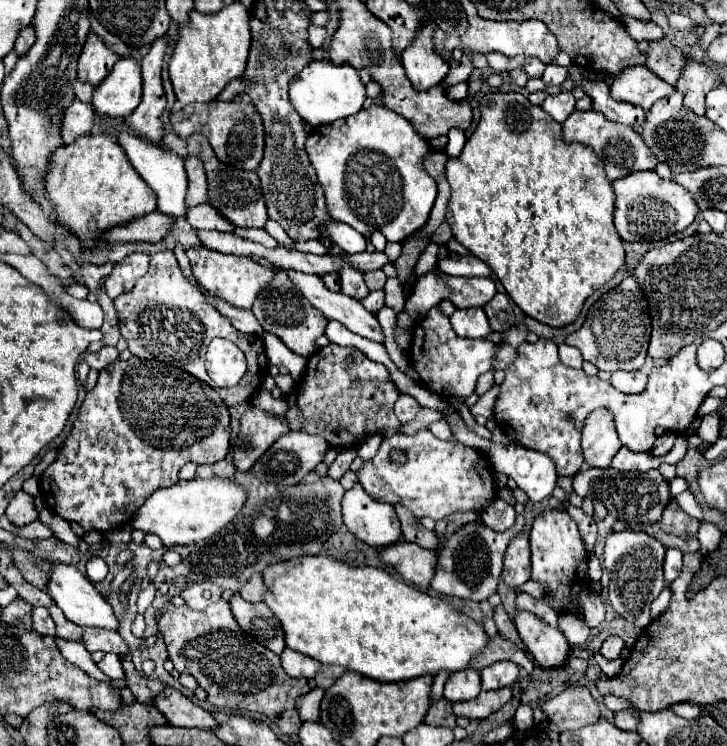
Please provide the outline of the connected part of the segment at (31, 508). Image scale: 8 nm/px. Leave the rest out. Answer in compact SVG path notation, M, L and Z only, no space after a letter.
M19 491L9 501L5 515L15 527L25 527L25 525L29 525L31 521L35 521L39 517L39 513L35 509L35 499L25 491Z

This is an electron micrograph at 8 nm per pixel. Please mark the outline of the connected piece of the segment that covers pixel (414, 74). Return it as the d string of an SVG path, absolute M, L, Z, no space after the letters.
M423 27L423 31L419 31L415 43L403 51L401 63L417 91L427 91L439 85L449 73L447 61L435 51L431 43L431 27Z

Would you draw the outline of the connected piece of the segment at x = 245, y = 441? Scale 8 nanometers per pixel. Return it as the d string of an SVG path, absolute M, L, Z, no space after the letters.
M249 407L241 417L241 433L233 447L235 467L239 471L249 471L253 463L287 431L287 419L277 419L275 415Z

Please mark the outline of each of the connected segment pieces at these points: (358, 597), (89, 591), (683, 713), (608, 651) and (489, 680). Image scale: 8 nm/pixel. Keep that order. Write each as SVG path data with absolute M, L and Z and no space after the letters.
M305 555L269 565L263 571L263 579L271 591L271 595L265 595L265 603L281 619L289 649L309 655L323 665L341 665L347 671L381 683L399 683L423 675L437 675L439 671L455 673L469 669L473 657L483 653L489 643L485 629L455 611L447 601L427 595L377 567L351 567L333 557Z
M51 563L51 565L53 569L47 581L47 593L69 621L81 627L105 627L105 629L119 627L119 621L113 615L111 605L103 599L103 595L93 587L93 583L83 573L79 573L73 565L65 565L65 563Z
M677 703L677 705L673 705L671 707L679 717L685 717L685 719L693 719L693 717L697 717L701 711L699 711L699 705L695 705L695 703Z
M615 635L613 637L607 637L605 643L601 645L601 655L605 659L617 659L621 655L623 647L625 647L625 643L623 643L621 637L615 637Z
M497 661L485 669L481 669L481 681L483 689L503 689L511 687L519 677L519 667L511 661Z

